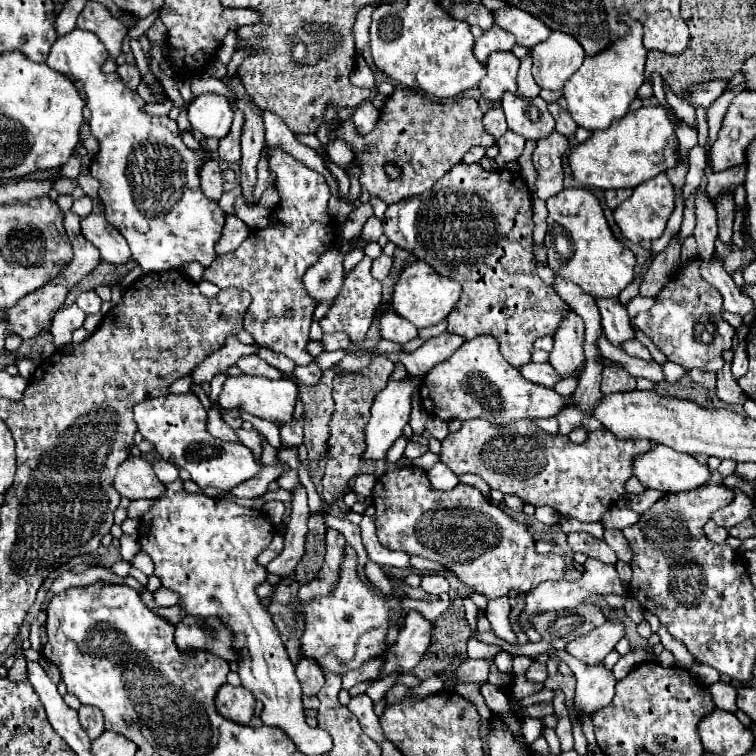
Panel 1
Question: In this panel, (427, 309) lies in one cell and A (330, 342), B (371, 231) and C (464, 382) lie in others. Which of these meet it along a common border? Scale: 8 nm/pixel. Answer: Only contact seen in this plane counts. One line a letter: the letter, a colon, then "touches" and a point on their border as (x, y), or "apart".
A: apart
B: apart
C: apart

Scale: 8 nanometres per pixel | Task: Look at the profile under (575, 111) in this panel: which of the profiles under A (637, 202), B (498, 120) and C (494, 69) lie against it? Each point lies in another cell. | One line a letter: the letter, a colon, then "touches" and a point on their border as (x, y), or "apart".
A: apart
B: apart
C: apart

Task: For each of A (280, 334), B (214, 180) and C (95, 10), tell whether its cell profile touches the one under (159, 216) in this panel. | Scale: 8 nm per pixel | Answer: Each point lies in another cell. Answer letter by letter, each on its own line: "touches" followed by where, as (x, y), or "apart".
A: touches (212, 261)
B: touches (200, 182)
C: touches (97, 37)

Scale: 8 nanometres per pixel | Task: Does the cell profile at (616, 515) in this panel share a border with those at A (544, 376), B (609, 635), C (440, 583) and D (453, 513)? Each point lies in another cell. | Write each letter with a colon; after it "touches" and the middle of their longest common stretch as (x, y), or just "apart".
A: apart
B: apart
C: apart
D: apart

